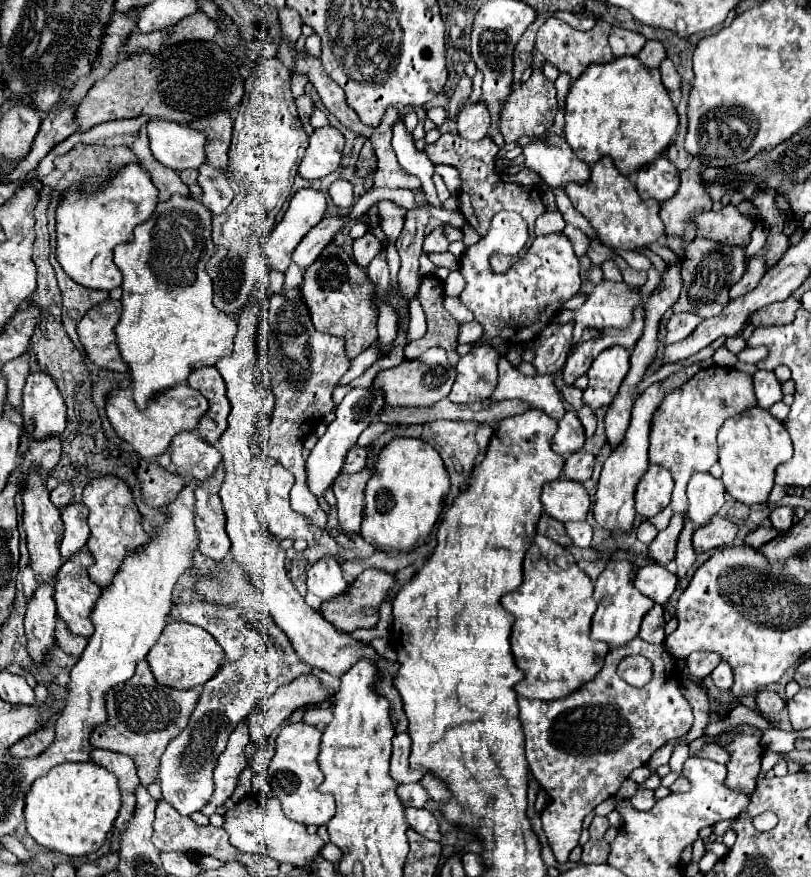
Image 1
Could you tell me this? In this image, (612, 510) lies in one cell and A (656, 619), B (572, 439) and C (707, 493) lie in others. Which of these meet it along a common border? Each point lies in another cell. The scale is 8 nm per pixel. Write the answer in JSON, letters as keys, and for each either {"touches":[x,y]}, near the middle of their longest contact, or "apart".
{"A":"apart","B":"apart","C":"apart"}

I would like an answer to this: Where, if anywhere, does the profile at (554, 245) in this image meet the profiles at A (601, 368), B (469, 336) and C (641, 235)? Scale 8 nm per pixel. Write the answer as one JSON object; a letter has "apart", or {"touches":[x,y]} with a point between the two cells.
{"A":"apart","B":{"touches":[482,326]},"C":"apart"}

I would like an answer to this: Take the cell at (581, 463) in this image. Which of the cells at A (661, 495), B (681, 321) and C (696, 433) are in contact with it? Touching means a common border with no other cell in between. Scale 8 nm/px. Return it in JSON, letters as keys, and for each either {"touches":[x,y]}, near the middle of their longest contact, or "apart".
{"A":"apart","B":"apart","C":"apart"}

